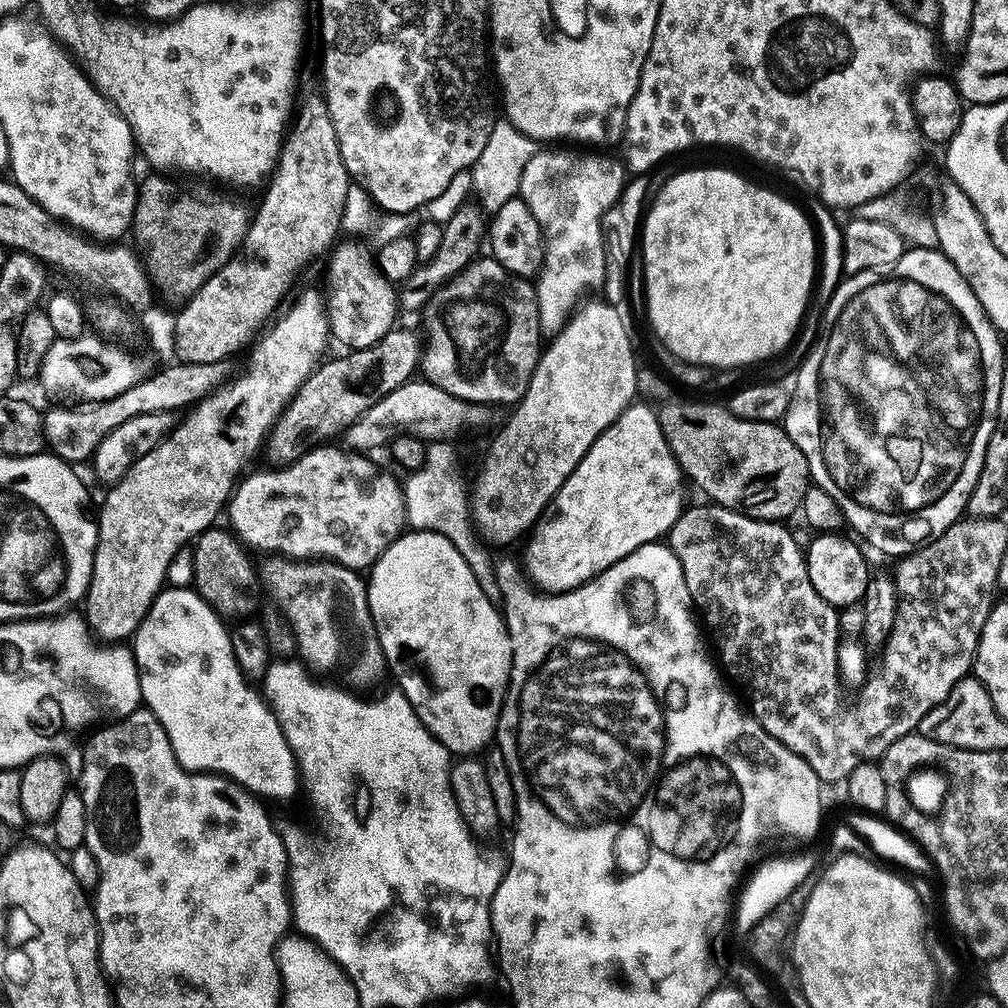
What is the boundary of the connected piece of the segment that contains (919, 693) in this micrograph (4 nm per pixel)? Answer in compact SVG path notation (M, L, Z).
M685 507L668 531L666 543L682 566L693 605L702 620L704 615L703 623L706 628L708 623L716 639L719 663L726 672L728 667L727 675L732 675L748 695L747 707L752 716L775 740L782 742L782 746L801 756L825 785L847 781L854 766L879 761L898 738L913 735L930 709L942 703L956 683L973 671L977 637L974 628L972 632L972 620L983 621L992 610L998 566L1006 555L1003 519L961 518L941 536L926 542L922 556L930 558L934 554L934 564L942 566L936 566L938 578L918 578L916 588L918 594L930 594L930 584L934 584L934 590L938 586L940 592L930 594L930 602L899 601L892 636L882 649L884 672L888 676L873 675L870 682L860 688L856 709L849 716L840 716L842 687L836 671L836 650L842 635L838 612L814 590L805 549L796 545L783 523L755 520L731 508L707 507Z

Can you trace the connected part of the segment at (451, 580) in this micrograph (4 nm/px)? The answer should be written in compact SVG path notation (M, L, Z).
M415 530L405 531L397 543L391 544L376 559L375 565L370 570L370 575L366 580L370 614L391 675L396 675L396 680L400 683L397 684L399 691L406 694L406 698L414 706L420 721L427 726L430 734L434 734L434 738L438 738L438 742L442 742L442 746L448 748L449 753L460 758L483 753L493 743L496 727L500 721L500 711L504 709L504 696L508 693L508 682L512 678L512 639L508 636L508 625L501 609L486 600L486 595L482 594L482 589L478 586L473 571L467 566L466 558L442 534Z

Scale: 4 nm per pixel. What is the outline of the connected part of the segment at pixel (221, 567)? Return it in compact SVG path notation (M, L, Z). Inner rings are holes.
M213 526L200 534L193 545L195 591L216 612L221 619L234 622L247 619L253 611L259 609L260 601L256 596L260 591L260 579L257 569L247 556L243 543L229 530Z

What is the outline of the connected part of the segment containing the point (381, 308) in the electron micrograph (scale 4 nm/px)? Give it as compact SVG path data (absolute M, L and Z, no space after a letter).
M348 238L348 241L337 243L331 249L332 261L328 264L328 300L326 296L326 315L328 317L328 330L333 337L336 336L345 344L345 349L355 350L372 347L379 342L384 335L394 328L397 323L398 292L393 281L390 281L380 272L377 257L373 249L370 250L364 244L359 244L359 239Z

